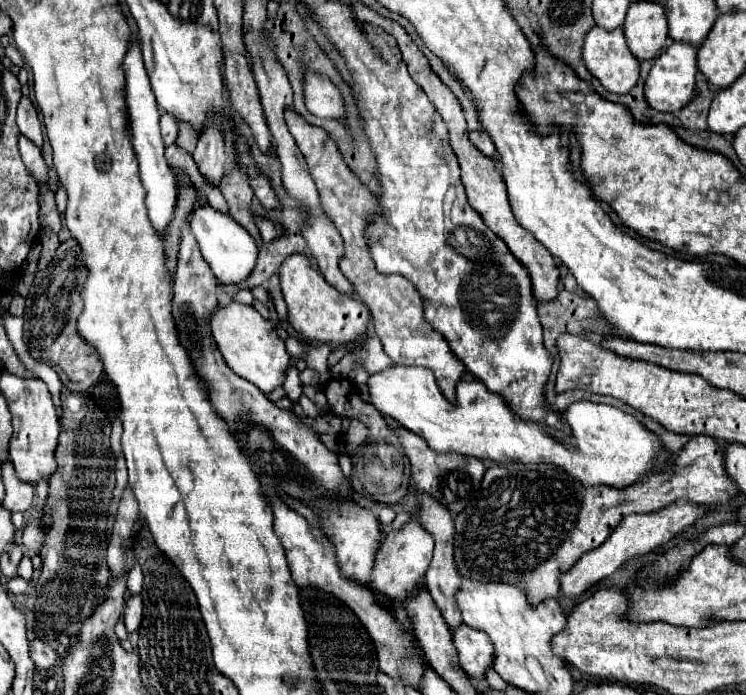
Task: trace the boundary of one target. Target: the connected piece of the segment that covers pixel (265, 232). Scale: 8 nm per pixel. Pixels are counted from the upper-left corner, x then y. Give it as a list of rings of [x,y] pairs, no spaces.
[[[256,219],[256,223],[258,223],[258,227],[260,227],[260,235],[262,235],[262,239],[264,241],[272,241],[274,237],[278,237],[280,233],[282,233],[282,227],[280,225],[276,225],[274,221],[268,221],[268,219]]]

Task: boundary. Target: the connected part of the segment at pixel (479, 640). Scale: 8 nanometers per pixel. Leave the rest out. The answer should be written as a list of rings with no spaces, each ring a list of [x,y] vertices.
[[[460,625],[452,629],[452,641],[458,649],[462,669],[474,679],[486,679],[488,669],[494,665],[494,645],[486,633]]]

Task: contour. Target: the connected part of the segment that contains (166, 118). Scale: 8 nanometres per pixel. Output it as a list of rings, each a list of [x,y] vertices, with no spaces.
[[[164,113],[160,117],[160,127],[162,127],[162,139],[164,145],[172,145],[178,137],[178,121],[174,117],[170,117],[168,113]]]

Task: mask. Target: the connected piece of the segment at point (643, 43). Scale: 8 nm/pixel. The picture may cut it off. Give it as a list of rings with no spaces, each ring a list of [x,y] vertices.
[[[638,1],[628,7],[622,25],[626,43],[636,59],[654,59],[662,53],[666,33],[664,7],[652,1]]]

